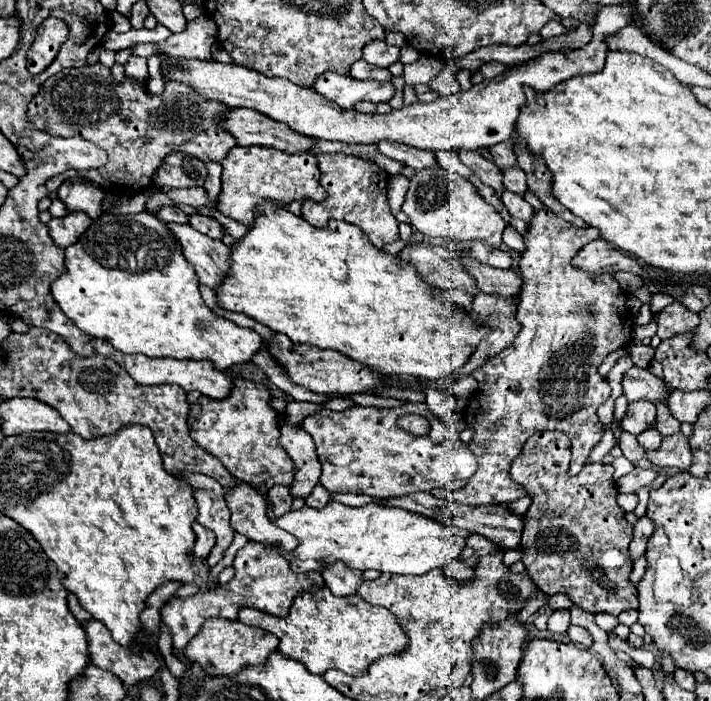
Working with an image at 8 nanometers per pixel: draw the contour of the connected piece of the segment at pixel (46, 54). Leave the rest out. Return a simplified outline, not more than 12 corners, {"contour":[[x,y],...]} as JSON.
{"contour":[[45,18],[27,52],[31,74],[43,72],[69,38],[63,20]]}

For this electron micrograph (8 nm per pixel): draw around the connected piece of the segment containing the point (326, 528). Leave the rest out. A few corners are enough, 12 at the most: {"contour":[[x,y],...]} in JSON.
{"contour":[[329,502],[276,518],[297,572],[341,560],[419,576],[469,530],[403,508]]}

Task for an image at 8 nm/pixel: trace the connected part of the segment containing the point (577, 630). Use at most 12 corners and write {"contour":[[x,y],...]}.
{"contour":[[571,626],[569,634],[573,644],[591,648],[593,636],[581,626]]}

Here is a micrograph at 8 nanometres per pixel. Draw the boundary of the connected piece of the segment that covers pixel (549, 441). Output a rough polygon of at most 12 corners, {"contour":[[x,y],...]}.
{"contour":[[529,438],[523,564],[591,614],[637,610],[613,466]]}

